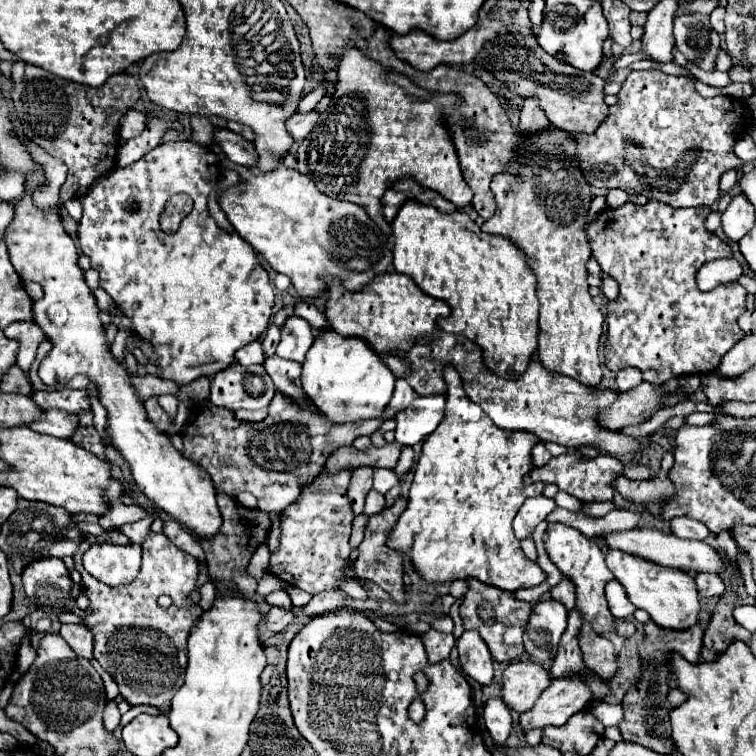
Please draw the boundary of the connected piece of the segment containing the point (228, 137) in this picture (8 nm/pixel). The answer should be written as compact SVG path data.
M217 128L217 130L215 130L215 140L217 140L219 146L225 150L225 154L227 154L227 158L229 158L231 162L235 162L235 164L239 164L239 166L247 166L247 168L251 168L251 166L257 164L257 158L259 158L259 156L257 156L255 146L253 146L253 142L245 140L243 136L233 134L233 132L229 132L227 128L225 128L225 130Z

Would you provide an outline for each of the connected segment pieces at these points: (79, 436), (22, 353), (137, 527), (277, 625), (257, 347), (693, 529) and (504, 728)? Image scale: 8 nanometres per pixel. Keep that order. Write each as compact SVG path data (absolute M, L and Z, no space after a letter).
M91 410L79 412L77 418L79 418L77 432L71 436L71 442L75 442L77 446L85 448L91 454L95 454L97 458L105 458L105 446L101 442L99 432L93 426L93 412Z
M13 322L11 326L7 326L3 330L3 334L11 340L19 342L19 350L17 350L17 366L27 372L29 366L35 360L35 350L39 346L39 342L43 340L45 332L41 330L39 324L35 322Z
M145 516L145 518L133 522L131 526L121 526L121 532L125 532L125 536L129 536L133 544L139 544L139 542L145 540L145 536L149 534L151 522L153 522L153 518L151 518L151 516Z
M271 608L271 610L267 612L267 616L265 616L265 626L267 626L267 628L273 632L273 634L277 634L277 632L285 630L285 626L287 626L291 620L293 620L291 610Z
M253 342L253 344L247 344L245 348L241 348L237 352L237 362L241 366L251 366L251 364L263 364L265 356L263 356L263 348L259 342Z
M679 516L671 520L671 532L677 538L693 538L693 540L705 540L709 536L709 530L699 520L693 520L689 516Z
M495 696L495 698L489 698L483 706L483 718L485 718L485 726L491 734L491 738L497 742L497 744L503 744L511 730L513 730L513 718L511 718L511 712L509 708L505 708L505 704L501 704L501 698Z

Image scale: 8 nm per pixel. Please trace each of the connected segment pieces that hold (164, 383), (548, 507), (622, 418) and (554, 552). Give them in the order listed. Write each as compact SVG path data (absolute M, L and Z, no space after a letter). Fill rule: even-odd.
M145 374L145 376L133 376L131 384L135 388L135 394L139 398L141 404L145 404L149 398L153 396L161 396L161 394L175 394L179 392L179 386L175 386L171 380L161 380L157 376Z
M537 496L533 500L527 500L519 514L513 520L513 530L517 540L525 540L533 534L533 530L537 528L539 522L543 522L551 512L553 512L555 504L553 498L545 498L545 496Z
M641 382L637 388L617 396L617 400L609 408L603 408L597 414L597 422L603 428L619 430L619 428L625 428L629 424L645 422L659 408L669 408L681 400L685 400L685 396L679 396L673 392L661 402L661 386L653 388L653 384Z
M549 524L549 528L543 534L543 542L545 542L545 552L551 558L551 562L561 570L563 576L567 576L575 584L575 596L577 596L575 610L581 612L583 620L587 620L597 634L613 630L615 618L609 612L609 606L605 600L605 584L613 580L613 572L609 572L605 564L605 554L597 546L597 542L589 540L579 530L565 524ZM597 620L605 620L605 622L597 622Z

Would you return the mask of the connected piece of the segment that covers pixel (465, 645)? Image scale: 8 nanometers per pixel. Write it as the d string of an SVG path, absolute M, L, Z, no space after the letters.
M465 630L463 636L457 640L457 650L463 670L479 684L489 686L493 682L493 658L479 632Z

